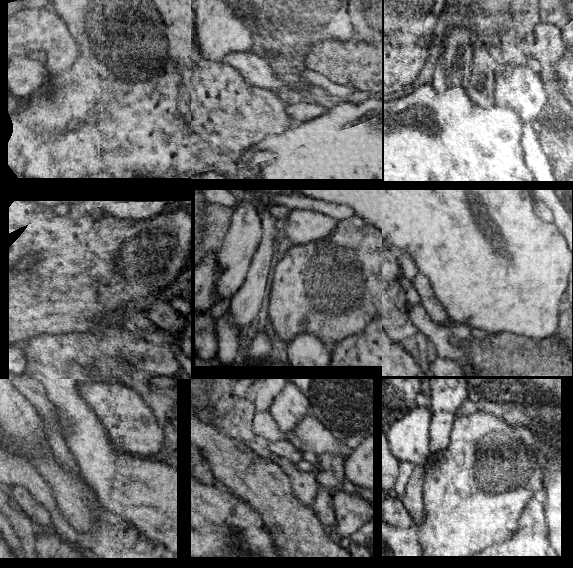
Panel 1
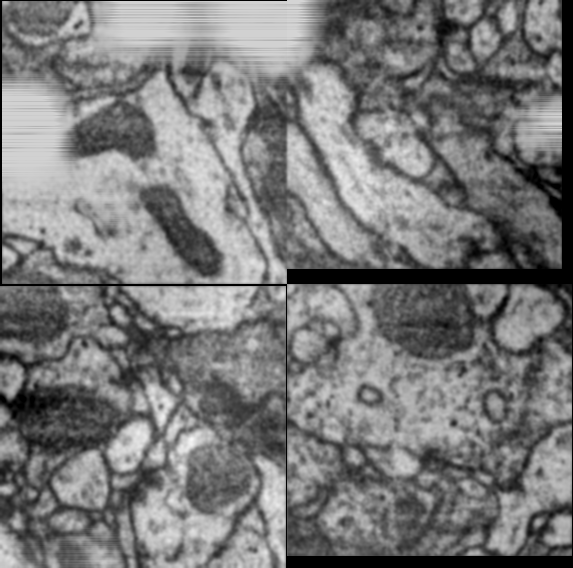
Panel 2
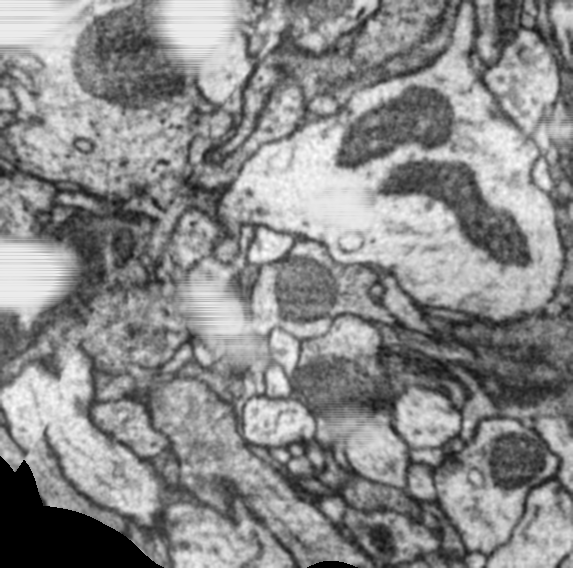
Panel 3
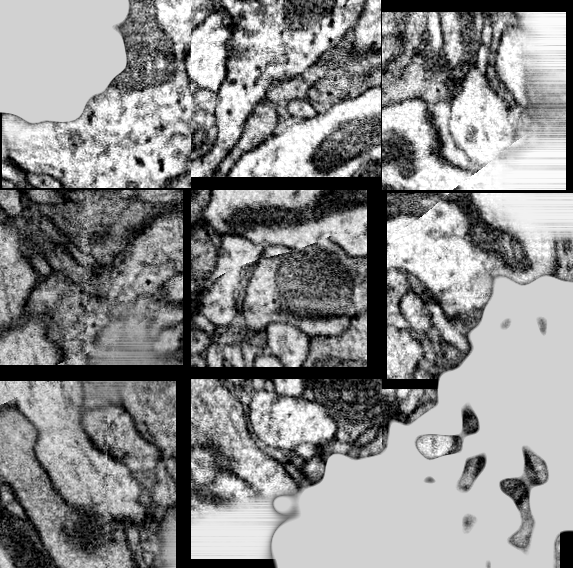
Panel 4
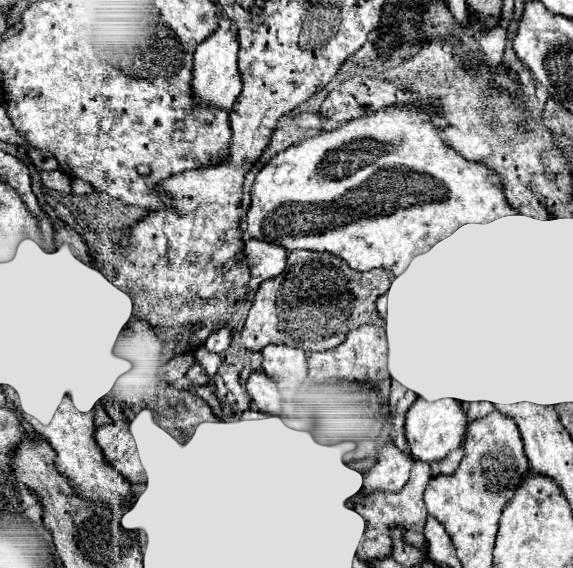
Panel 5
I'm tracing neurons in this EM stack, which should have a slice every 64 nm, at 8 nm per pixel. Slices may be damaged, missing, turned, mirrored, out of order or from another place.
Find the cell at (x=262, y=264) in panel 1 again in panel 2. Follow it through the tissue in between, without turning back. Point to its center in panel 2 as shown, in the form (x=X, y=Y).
(x=508, y=17)

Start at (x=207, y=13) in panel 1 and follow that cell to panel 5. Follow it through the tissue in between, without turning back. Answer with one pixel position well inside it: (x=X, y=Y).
(x=218, y=77)

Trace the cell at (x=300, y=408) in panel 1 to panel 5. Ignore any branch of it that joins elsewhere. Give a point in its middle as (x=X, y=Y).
(x=263, y=393)

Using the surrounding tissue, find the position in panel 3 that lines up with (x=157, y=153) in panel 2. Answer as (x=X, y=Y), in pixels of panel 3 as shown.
(x=454, y=135)

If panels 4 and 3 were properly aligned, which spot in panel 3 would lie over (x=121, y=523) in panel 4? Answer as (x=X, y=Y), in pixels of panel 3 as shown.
(x=123, y=504)

